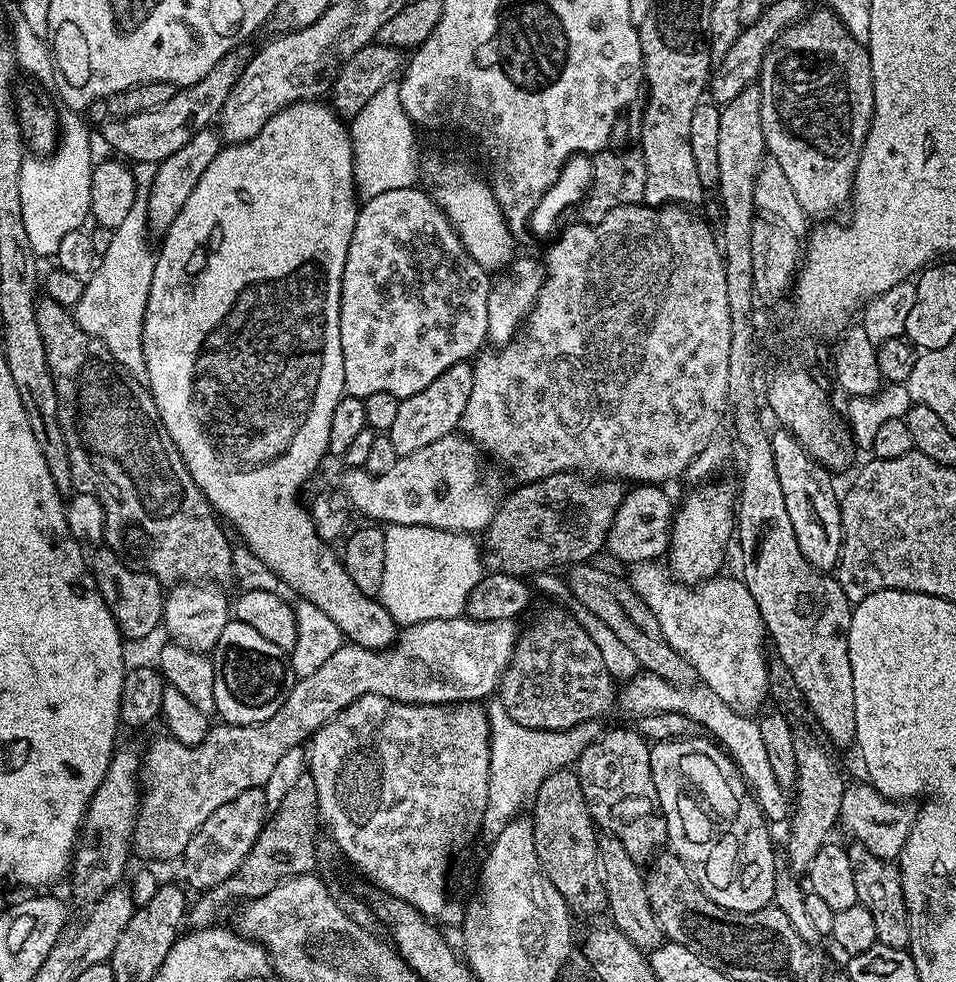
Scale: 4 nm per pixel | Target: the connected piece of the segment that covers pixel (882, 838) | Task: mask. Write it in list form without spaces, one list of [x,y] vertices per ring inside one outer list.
[[[867,782],[849,783],[842,794],[839,827],[844,827],[852,835],[855,843],[861,844],[870,854],[883,860],[895,861],[899,857],[902,846],[906,846],[906,838],[910,838],[910,830],[916,821],[917,809],[911,803],[902,800],[891,800],[883,796]]]

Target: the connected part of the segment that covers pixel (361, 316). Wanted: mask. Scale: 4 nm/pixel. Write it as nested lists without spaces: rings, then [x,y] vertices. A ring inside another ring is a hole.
[[[423,187],[389,190],[376,198],[370,198],[359,205],[354,222],[354,234],[350,238],[350,250],[346,254],[346,266],[340,287],[340,337],[342,338],[342,370],[344,371],[344,390],[347,395],[361,398],[370,394],[394,394],[401,398],[426,390],[438,374],[450,370],[450,366],[471,361],[485,347],[488,340],[488,319],[486,302],[490,287],[489,273],[484,271],[462,246],[460,236],[446,218],[443,210],[428,195]]]

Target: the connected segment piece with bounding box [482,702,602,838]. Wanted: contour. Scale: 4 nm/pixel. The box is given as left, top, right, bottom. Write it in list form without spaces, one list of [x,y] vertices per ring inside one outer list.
[[[499,702],[489,703],[486,711],[490,730],[490,782],[482,830],[485,837],[491,838],[502,834],[508,823],[521,815],[523,808],[520,807],[529,803],[530,794],[539,790],[549,772],[557,772],[579,760],[584,747],[600,737],[602,725],[599,719],[594,719],[561,732],[547,732],[527,729],[514,722]]]

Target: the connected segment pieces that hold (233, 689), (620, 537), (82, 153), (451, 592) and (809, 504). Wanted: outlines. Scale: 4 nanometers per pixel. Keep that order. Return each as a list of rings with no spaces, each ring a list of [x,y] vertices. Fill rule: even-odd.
[[[232,618],[212,647],[210,659],[214,666],[216,716],[223,723],[257,724],[278,714],[294,683],[292,665],[285,649],[262,638],[262,634],[246,626],[246,622]]]
[[[637,483],[625,491],[606,541],[606,552],[614,559],[621,560],[627,566],[635,566],[659,561],[667,553],[672,538],[674,503],[664,490],[658,484]]]
[[[87,127],[72,128],[68,132],[68,144],[61,143],[47,158],[25,159],[22,166],[22,222],[26,222],[26,234],[37,257],[55,257],[62,238],[84,228],[84,219],[89,219],[94,161],[88,133]]]
[[[390,524],[383,529],[385,536],[385,570],[378,601],[396,620],[397,625],[407,626],[434,618],[454,618],[467,606],[470,592],[478,586],[482,577],[480,548],[467,532],[451,532],[430,526],[402,526]]]
[[[787,430],[773,431],[774,470],[778,470],[778,482],[782,482],[782,495],[786,497],[786,510],[794,525],[794,538],[798,538],[798,550],[812,567],[831,573],[837,567],[840,548],[843,546],[843,526],[840,517],[838,492],[828,485],[830,473],[822,467]]]

